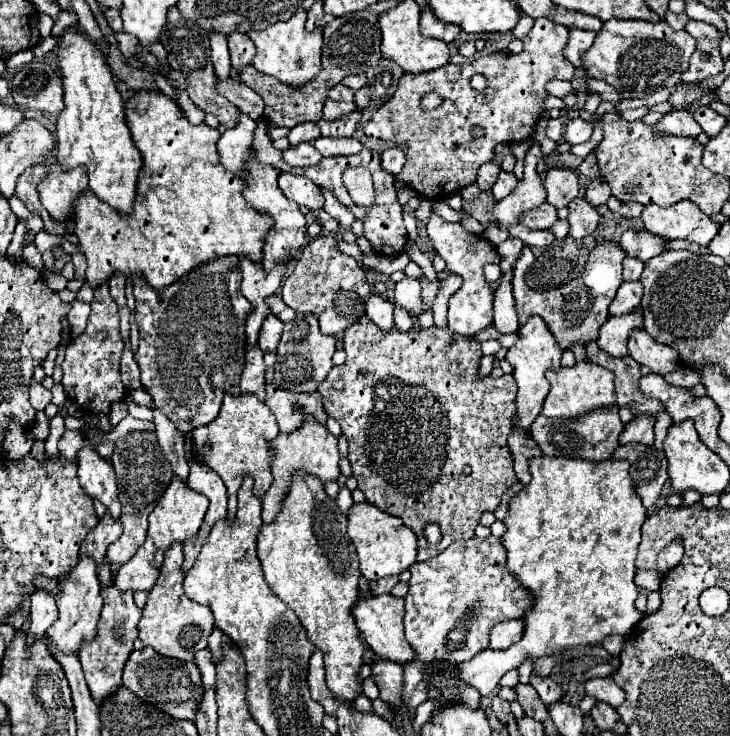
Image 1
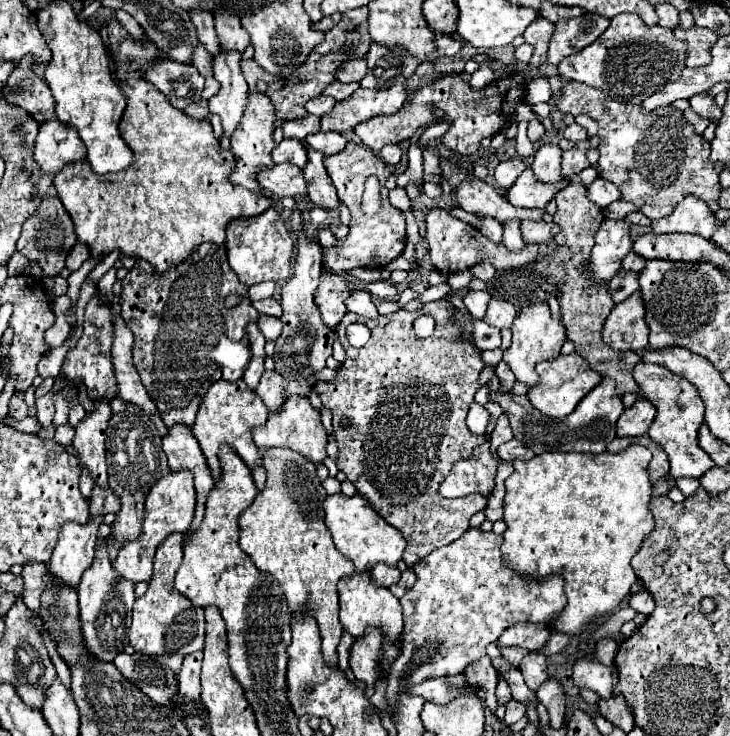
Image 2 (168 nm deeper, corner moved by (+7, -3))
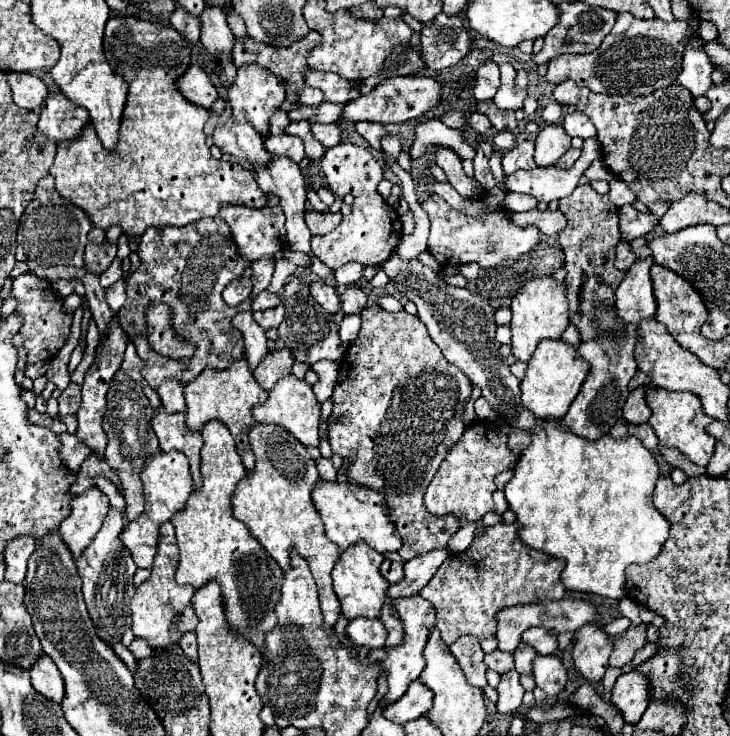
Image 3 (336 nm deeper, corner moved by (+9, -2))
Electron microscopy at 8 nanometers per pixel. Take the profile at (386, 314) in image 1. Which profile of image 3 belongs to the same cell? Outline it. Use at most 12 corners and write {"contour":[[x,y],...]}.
{"contour":[[348,287],[342,295],[346,315],[360,313],[366,307],[366,295],[358,287]]}

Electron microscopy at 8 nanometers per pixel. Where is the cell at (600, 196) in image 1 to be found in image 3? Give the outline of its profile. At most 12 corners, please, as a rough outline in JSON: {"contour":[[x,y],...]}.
{"contour":[[620,179],[608,183],[608,197],[616,207],[634,203],[634,195]]}

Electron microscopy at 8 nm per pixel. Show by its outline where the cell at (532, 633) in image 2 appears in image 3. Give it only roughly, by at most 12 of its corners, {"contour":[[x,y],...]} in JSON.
{"contour":[[530,627],[522,643],[540,655],[558,649],[556,633],[546,627]]}

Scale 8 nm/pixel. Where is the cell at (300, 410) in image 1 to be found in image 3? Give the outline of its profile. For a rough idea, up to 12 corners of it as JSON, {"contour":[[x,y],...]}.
{"contour":[[288,349],[266,355],[254,377],[270,391],[280,377],[292,373]]}

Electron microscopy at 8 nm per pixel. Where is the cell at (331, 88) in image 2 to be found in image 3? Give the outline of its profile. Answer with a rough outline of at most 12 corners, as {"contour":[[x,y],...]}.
{"contour":[[308,69],[306,83],[330,103],[360,95],[358,81]]}

